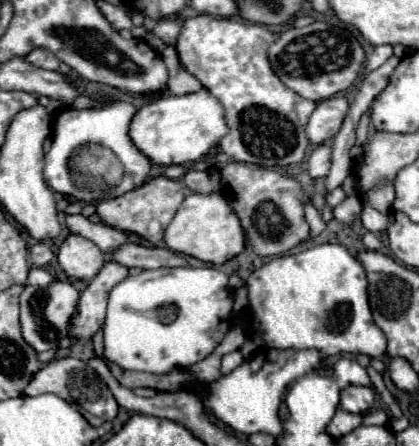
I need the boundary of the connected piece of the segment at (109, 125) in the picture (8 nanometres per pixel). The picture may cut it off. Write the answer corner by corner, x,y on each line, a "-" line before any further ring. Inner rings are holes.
112,101
106,107
88,111
66,107
62,113
58,113
52,125
54,127
52,147
46,153
46,165
44,165
46,183
54,191
70,195
84,203
112,199
140,187
148,179
152,163
128,139
128,123
134,113
136,113
134,105
124,101
-
90,145
110,149
112,153
82,151
88,149
-
76,149
80,149
80,153
76,153

